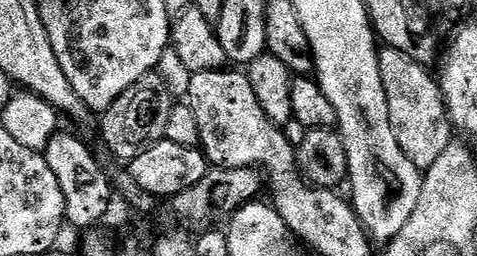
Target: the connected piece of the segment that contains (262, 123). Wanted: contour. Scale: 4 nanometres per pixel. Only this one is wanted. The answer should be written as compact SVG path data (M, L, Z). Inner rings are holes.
M213 68L207 72L195 72L191 78L188 103L196 110L196 122L200 126L200 145L207 160L215 168L256 168L261 170L274 184L286 184L289 180L299 179L298 153L296 147L286 137L285 131L274 124L264 112L256 90L252 90L249 75L242 70L223 70Z

